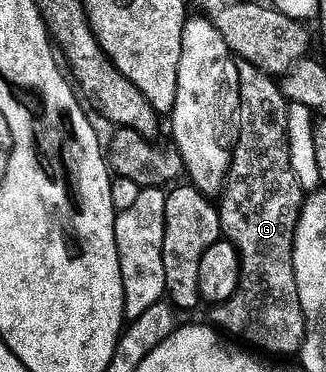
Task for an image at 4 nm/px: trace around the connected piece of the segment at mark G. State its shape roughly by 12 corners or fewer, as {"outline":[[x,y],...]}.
{"outline":[[238,62],[241,128],[219,196],[241,258],[211,323],[269,355],[305,340],[293,254],[307,195],[291,103]]}

